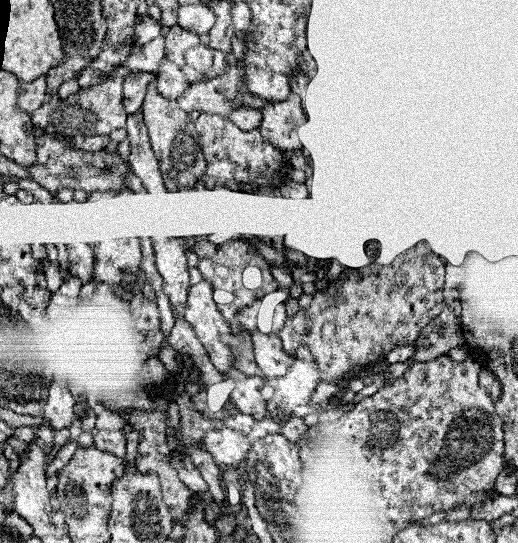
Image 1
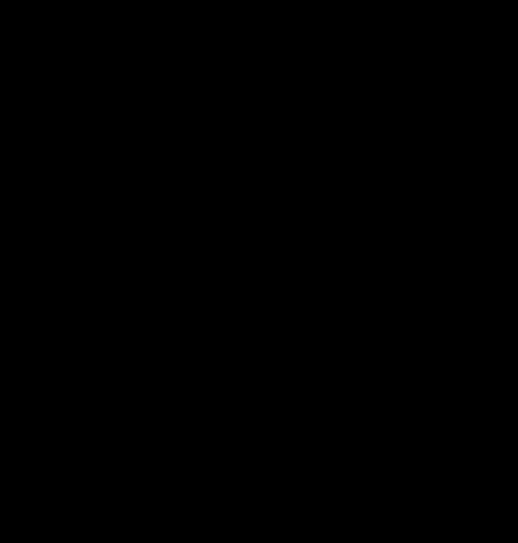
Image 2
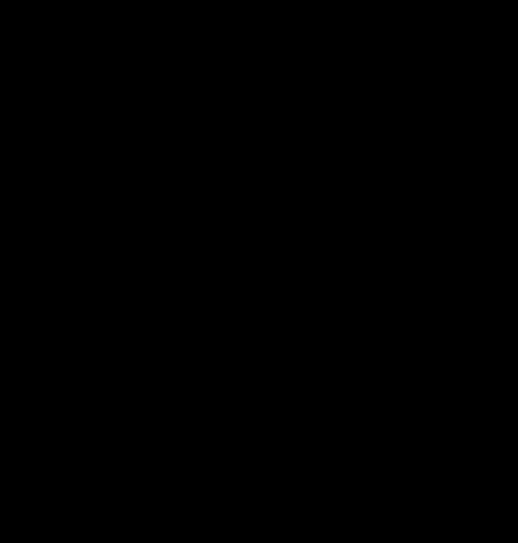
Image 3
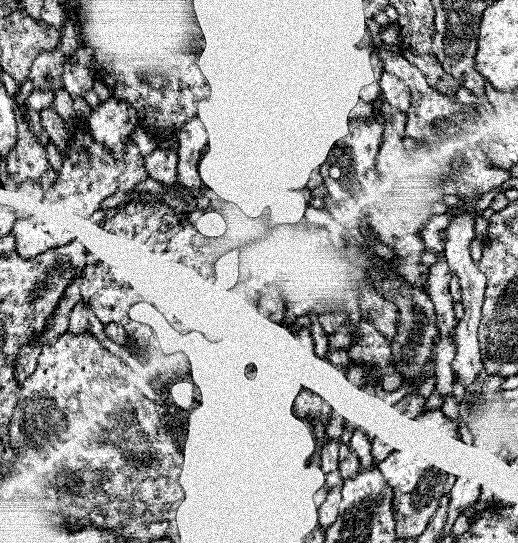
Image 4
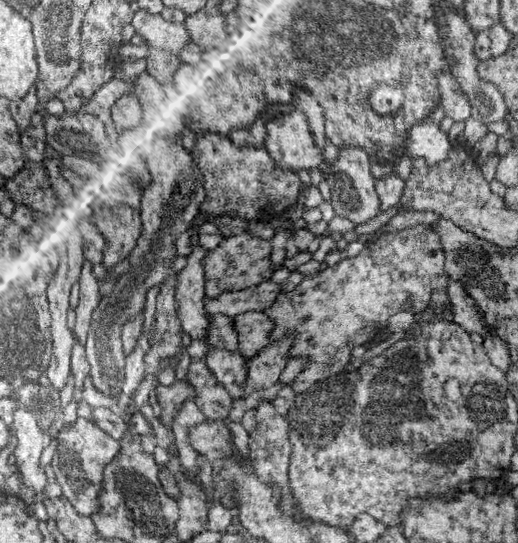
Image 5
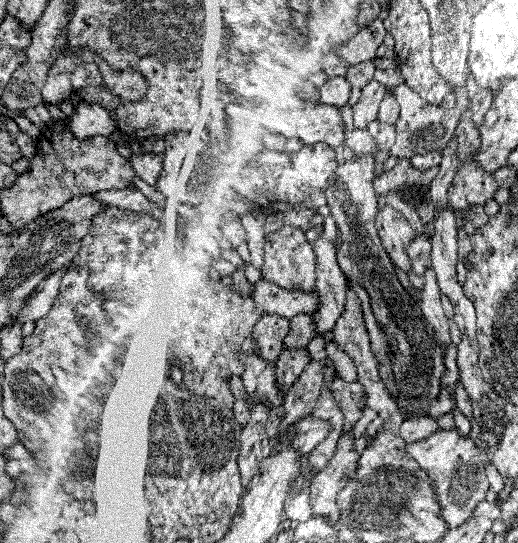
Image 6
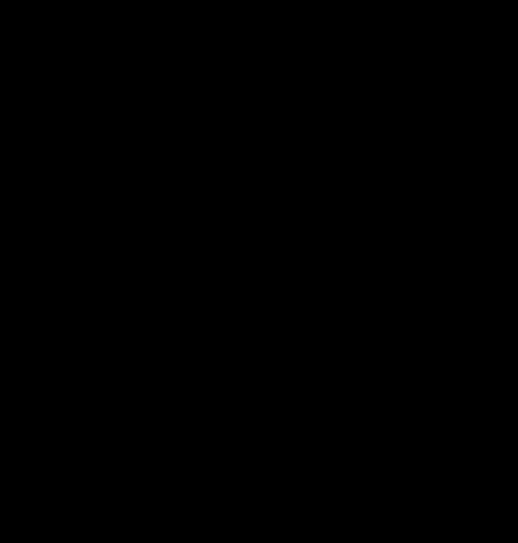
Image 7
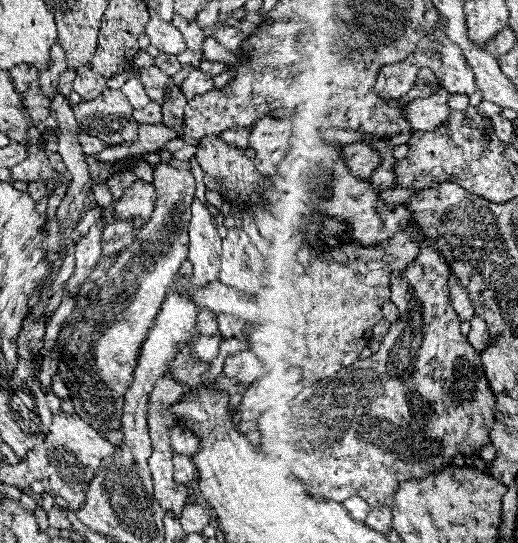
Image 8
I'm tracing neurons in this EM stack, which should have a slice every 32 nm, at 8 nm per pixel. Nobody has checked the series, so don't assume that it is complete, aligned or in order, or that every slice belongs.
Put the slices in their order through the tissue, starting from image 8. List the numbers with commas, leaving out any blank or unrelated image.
8, 6, 5, 4, 1

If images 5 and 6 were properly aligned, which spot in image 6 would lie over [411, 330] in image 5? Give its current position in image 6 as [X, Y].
[99, 321]

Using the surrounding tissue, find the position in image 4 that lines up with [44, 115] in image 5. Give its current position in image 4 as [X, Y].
[478, 102]

